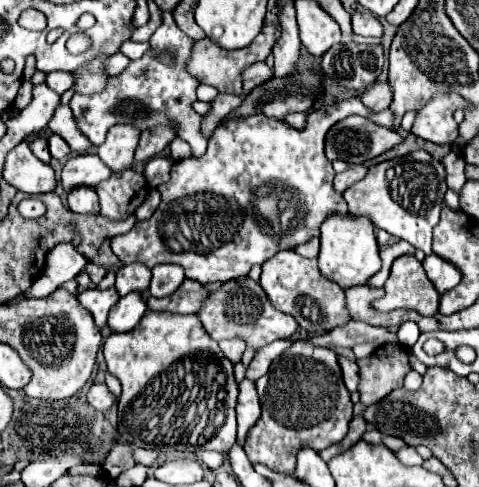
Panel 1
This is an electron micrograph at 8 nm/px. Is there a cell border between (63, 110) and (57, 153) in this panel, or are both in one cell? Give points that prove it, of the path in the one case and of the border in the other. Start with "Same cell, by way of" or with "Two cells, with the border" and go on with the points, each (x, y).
Two cells, with the border (49, 133), (60, 135), (60, 137), (63, 137), (66, 140), (66, 143), (68, 143), (68, 145), (70, 146), (70, 149), (72, 151)

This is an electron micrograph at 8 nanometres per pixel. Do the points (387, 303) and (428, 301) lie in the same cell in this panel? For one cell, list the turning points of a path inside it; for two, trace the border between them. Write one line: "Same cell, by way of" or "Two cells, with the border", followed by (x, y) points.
Same cell, by way of (427, 298)

